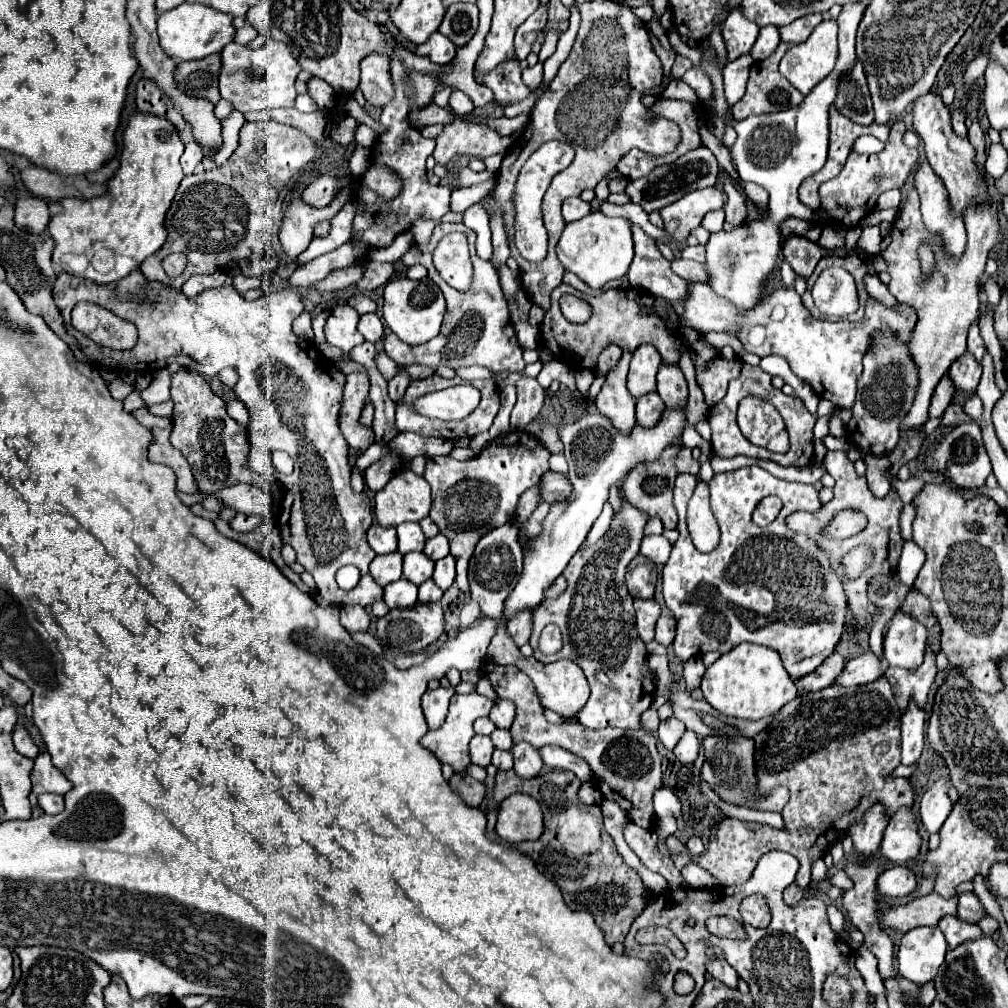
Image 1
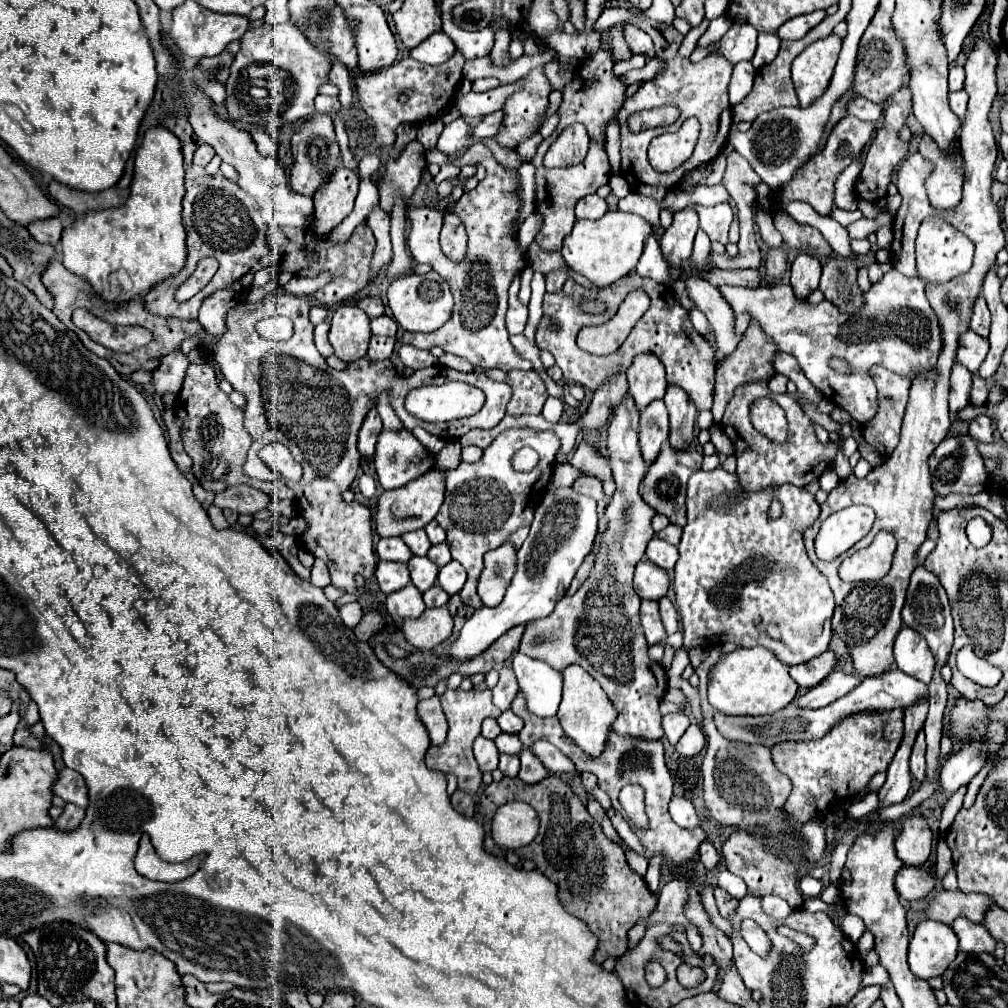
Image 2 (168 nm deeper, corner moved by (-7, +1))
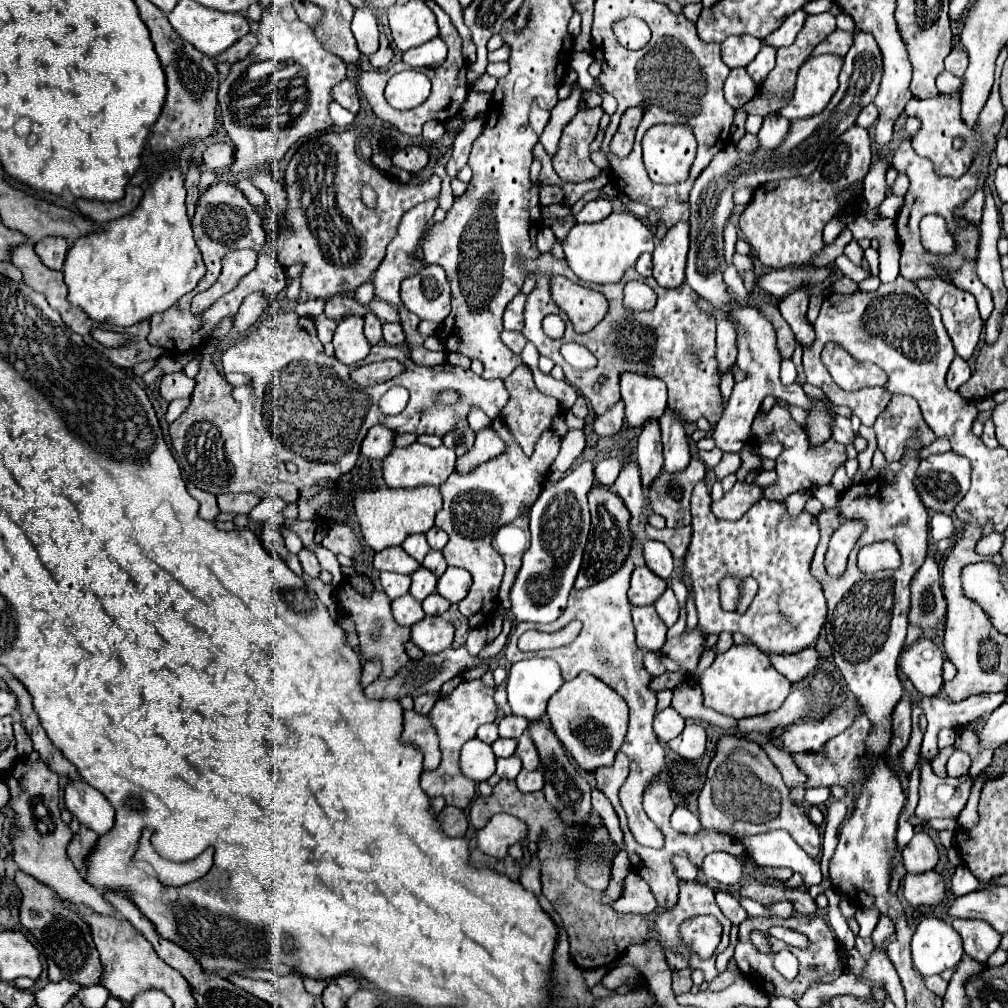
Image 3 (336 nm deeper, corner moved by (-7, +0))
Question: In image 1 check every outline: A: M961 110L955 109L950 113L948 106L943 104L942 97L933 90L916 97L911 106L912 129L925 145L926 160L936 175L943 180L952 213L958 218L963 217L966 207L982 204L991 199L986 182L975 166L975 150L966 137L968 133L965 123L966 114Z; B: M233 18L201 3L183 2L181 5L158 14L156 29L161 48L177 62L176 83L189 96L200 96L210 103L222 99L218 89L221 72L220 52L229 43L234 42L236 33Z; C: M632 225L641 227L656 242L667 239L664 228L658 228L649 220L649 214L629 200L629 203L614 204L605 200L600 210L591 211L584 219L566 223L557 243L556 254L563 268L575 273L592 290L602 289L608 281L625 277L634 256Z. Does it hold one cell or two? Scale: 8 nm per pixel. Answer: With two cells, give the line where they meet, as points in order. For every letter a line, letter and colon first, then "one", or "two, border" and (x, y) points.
A: two, border (950, 113), (952, 128), (958, 134), (965, 137)
B: two, border (219, 53), (212, 52), (202, 58), (183, 60), (177, 63)
C: two, border (600, 210), (608, 215), (622, 216), (632, 224)

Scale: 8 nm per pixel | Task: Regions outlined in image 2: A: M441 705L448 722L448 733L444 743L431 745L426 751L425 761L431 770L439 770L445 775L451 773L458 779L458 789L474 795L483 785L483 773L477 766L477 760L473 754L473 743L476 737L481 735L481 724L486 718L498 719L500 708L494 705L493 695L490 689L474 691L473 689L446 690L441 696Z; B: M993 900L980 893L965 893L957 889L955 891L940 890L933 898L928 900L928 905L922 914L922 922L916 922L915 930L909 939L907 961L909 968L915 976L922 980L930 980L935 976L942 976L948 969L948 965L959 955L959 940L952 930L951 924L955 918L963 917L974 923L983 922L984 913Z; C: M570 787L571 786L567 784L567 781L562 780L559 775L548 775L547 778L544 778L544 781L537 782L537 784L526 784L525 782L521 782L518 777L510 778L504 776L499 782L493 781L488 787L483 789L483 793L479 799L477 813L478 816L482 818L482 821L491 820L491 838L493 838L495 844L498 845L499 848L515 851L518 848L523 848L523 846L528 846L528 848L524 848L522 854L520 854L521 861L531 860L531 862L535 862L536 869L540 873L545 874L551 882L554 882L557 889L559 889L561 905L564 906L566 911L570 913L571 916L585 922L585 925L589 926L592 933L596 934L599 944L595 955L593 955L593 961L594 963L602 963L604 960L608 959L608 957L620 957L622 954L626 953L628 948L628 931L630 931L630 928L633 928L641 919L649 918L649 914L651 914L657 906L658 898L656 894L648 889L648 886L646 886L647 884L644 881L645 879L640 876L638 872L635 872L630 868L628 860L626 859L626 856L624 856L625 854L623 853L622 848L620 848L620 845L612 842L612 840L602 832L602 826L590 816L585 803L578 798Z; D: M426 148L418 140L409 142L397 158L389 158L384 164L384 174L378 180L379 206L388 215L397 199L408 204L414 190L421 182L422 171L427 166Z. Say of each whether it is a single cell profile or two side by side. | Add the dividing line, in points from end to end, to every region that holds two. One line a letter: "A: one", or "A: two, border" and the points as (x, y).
A: one
B: two, border (923, 918), (933, 919), (950, 925)
C: two, border (490, 819), (493, 813), (507, 801), (525, 801), (539, 818), (538, 833), (527, 845)
D: one

